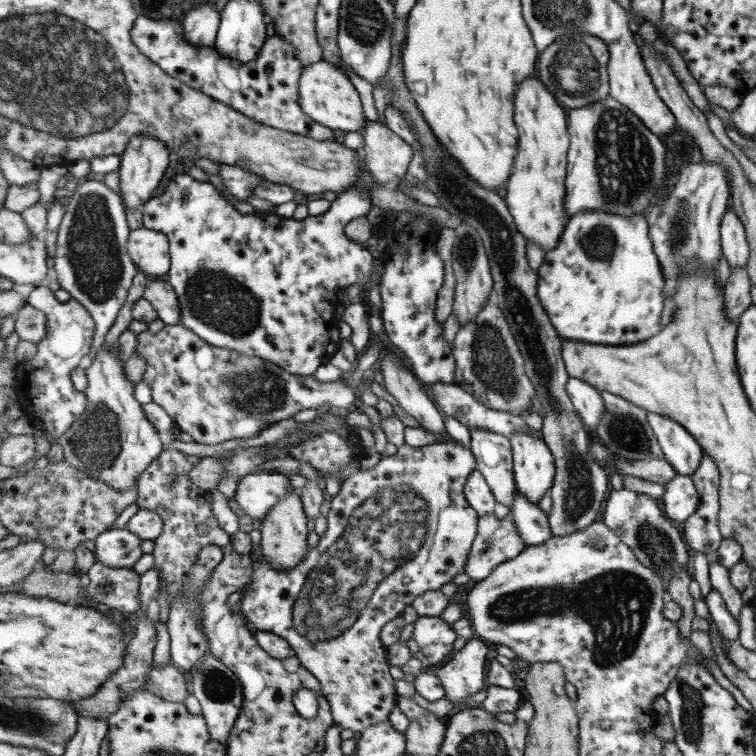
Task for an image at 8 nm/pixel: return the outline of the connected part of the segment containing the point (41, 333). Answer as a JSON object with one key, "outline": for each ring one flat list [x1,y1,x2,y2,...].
{"outline":[[27,302,16,315,15,331,21,340,38,345,47,336,47,313]]}

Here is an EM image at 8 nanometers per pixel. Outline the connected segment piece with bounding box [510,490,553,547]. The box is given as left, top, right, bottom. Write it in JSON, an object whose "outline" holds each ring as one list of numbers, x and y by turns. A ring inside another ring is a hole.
{"outline":[[516,490,510,514,527,547,545,544,553,536,548,513,539,504,533,504,520,490]]}

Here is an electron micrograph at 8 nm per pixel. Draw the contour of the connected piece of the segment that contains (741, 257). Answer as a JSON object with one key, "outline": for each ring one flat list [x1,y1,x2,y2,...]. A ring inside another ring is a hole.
{"outline":[[727,209,721,220,721,252,724,252,725,260,730,270,740,266,744,268,749,259,749,244,747,234,744,232,743,222,733,213,733,209]]}

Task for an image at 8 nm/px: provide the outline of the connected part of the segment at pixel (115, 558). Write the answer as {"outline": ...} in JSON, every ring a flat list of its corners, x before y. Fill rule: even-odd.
{"outline":[[126,526,123,529,111,528,95,539,96,558,113,568,132,566,144,555,142,538,133,534]]}

